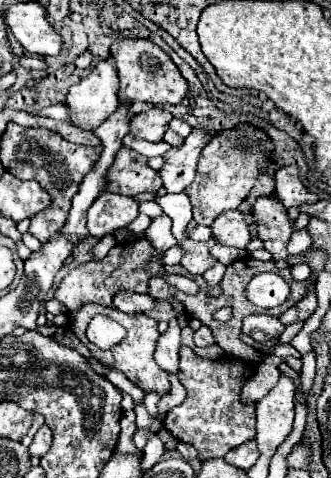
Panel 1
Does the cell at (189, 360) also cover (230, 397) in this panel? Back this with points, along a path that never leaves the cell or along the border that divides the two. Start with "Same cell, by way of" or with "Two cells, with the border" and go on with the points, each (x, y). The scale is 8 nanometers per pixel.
Same cell, by way of (207, 380)

